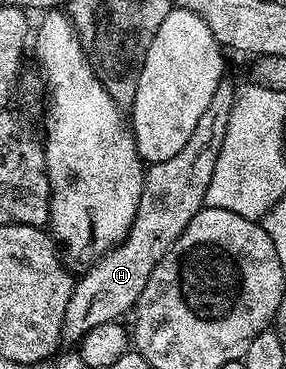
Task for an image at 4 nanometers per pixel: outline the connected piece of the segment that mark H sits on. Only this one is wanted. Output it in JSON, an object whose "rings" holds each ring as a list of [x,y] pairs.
{"rings":[[[223,80],[219,88],[215,88],[215,96],[211,96],[211,104],[199,116],[199,124],[195,124],[195,132],[191,132],[191,140],[171,156],[171,160],[154,162],[146,169],[145,187],[143,196],[139,196],[139,208],[127,236],[114,250],[108,250],[106,254],[94,262],[92,266],[84,271],[82,278],[78,277],[73,284],[73,295],[67,300],[67,316],[63,320],[61,329],[64,341],[73,344],[80,343],[91,328],[99,328],[99,324],[116,322],[124,319],[136,306],[143,288],[147,288],[147,280],[151,280],[151,272],[155,272],[155,264],[167,256],[171,244],[179,240],[179,236],[191,224],[194,216],[205,206],[207,196],[207,184],[211,184],[211,172],[215,172],[215,160],[219,160],[219,148],[223,148],[223,136],[227,136],[227,120],[231,120],[231,108],[236,100],[238,91],[233,90],[229,80]]]}

